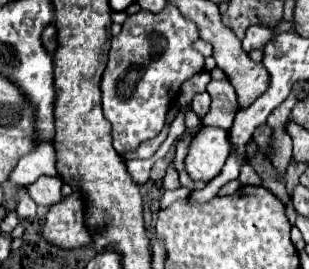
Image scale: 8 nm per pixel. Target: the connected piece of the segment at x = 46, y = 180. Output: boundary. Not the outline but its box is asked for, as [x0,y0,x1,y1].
[28,176,62,208]

